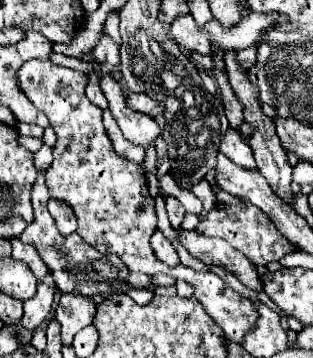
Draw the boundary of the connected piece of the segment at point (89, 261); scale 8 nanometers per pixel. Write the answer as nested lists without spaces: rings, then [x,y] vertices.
[[[38,171],[36,183],[32,187],[32,206],[34,209],[34,223],[24,231],[24,235],[18,235],[24,241],[30,241],[36,251],[40,253],[42,261],[48,265],[48,269],[54,273],[56,287],[62,293],[76,293],[76,295],[108,295],[128,289],[128,267],[124,267],[124,261],[120,261],[118,255],[100,255],[90,243],[86,243],[78,233],[72,235],[60,235],[56,229],[56,223],[48,211],[48,189],[46,189],[46,175],[44,171]]]

